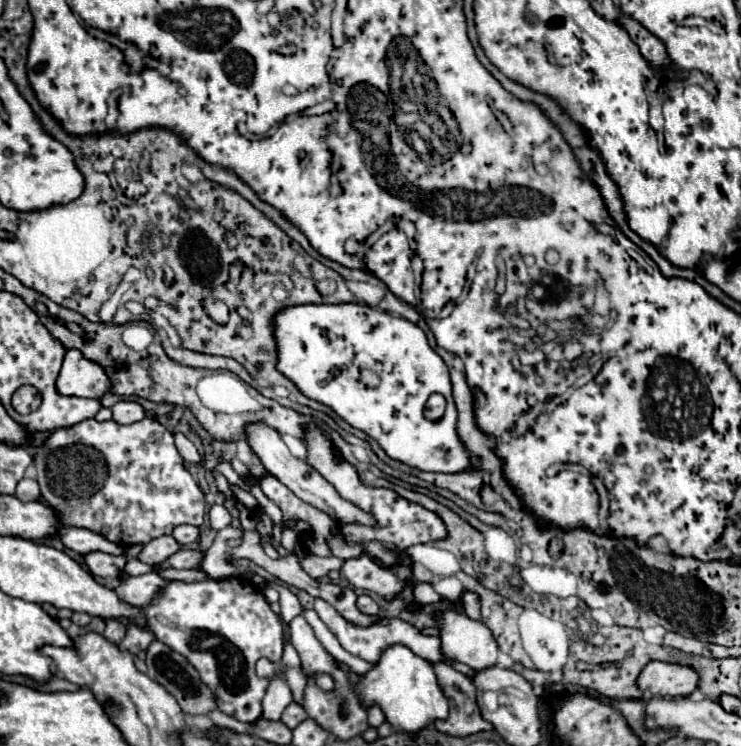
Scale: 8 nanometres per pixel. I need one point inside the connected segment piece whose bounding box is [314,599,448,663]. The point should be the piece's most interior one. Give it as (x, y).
(367, 642)

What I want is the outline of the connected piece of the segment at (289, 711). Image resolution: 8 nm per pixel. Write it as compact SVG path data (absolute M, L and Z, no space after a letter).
M290 703L284 713L282 713L282 723L286 723L290 729L294 729L298 723L302 723L306 719L306 711L302 705L296 705L296 703Z

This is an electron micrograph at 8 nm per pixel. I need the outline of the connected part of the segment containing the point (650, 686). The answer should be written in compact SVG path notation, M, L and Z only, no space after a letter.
M650 661L638 675L638 689L656 697L686 697L698 687L698 675L690 667Z

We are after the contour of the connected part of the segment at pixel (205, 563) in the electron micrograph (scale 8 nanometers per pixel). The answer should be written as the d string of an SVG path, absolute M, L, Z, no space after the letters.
M228 525L222 531L218 531L218 537L212 543L212 547L208 551L204 551L204 555L202 555L196 569L206 573L212 579L240 577L242 569L226 557L228 539L234 539L234 537L242 537L242 527Z

